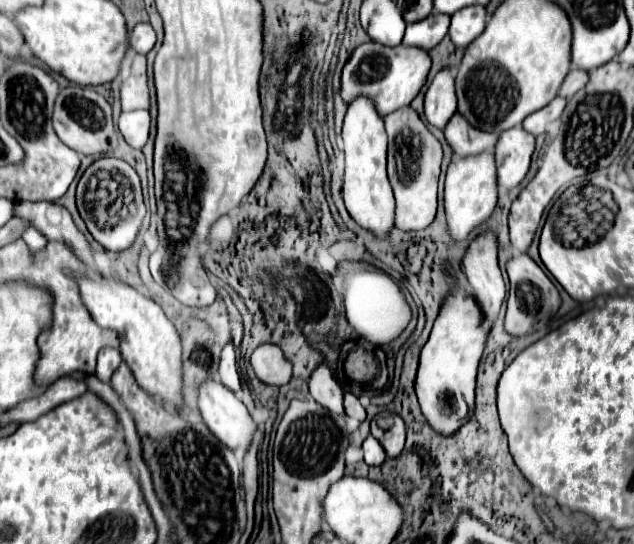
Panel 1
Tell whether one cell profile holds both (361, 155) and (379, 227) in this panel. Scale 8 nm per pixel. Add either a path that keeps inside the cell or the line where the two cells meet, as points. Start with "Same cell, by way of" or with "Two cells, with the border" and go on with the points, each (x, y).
Same cell, by way of (371, 211)

